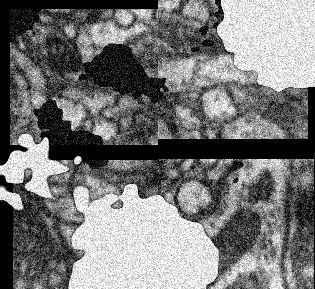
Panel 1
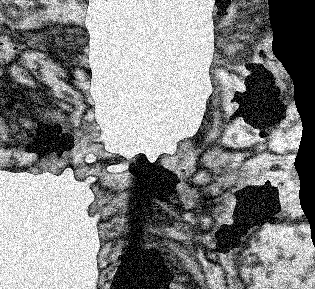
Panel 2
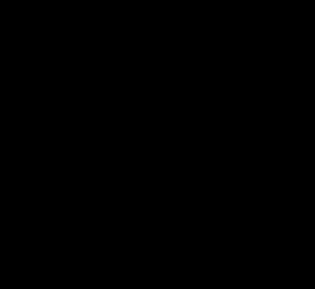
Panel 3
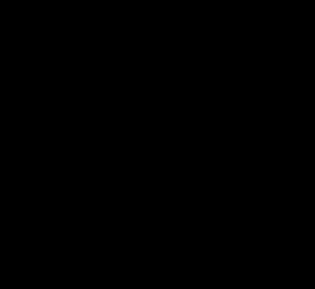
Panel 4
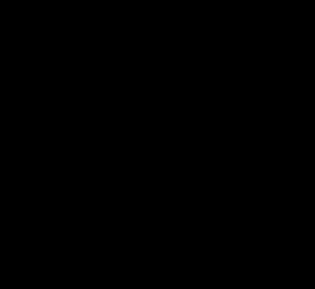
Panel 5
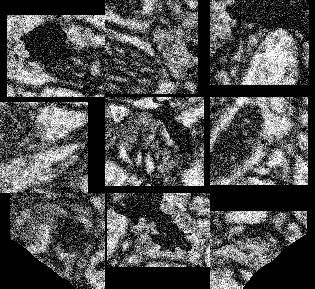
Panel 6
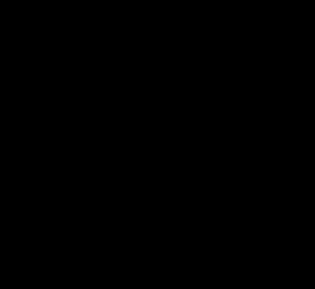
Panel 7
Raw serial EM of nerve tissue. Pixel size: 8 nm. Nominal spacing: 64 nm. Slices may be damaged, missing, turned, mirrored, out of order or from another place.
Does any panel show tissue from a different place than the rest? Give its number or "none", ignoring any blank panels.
none

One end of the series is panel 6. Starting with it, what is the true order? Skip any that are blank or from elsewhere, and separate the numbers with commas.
6, 1, 2

